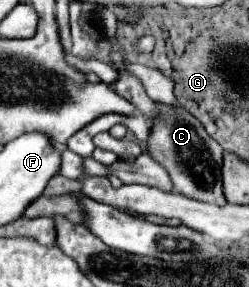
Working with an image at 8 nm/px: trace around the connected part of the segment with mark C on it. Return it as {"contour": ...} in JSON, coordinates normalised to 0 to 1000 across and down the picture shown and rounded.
{"contour":[[[647,380],[655,415],[622,422],[606,484],[598,484],[598,526],[622,561],[639,561],[671,603],[687,610],[695,631],[695,666],[823,700],[823,707],[863,707],[863,714],[904,714],[896,659],[888,659],[888,540],[896,519],[888,505],[839,477],[823,443],[791,408],[775,408],[743,380]]]}

